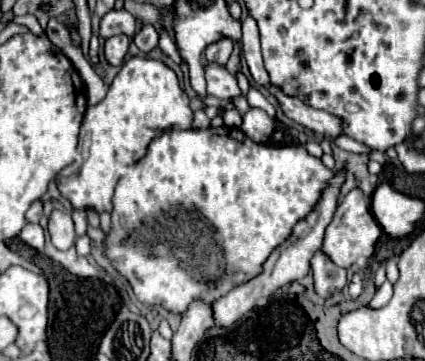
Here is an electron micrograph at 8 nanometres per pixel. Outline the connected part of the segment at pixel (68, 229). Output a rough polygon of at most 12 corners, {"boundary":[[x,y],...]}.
{"boundary":[[52,211],[48,231],[60,251],[74,247],[76,231],[68,211]]}

